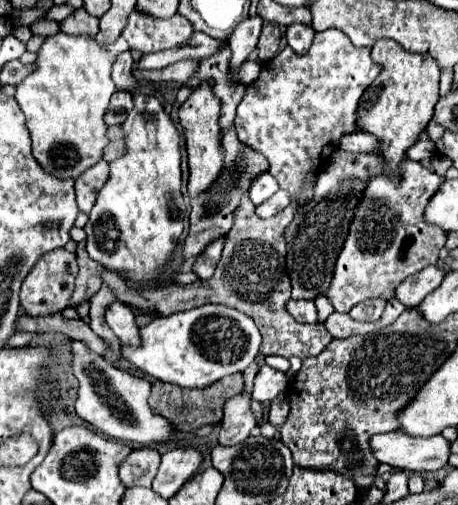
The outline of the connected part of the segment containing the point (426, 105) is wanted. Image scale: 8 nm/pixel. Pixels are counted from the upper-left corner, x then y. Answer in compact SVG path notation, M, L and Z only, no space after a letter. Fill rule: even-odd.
M392 39L376 41L372 59L382 67L382 73L360 97L356 123L360 131L376 135L378 149L372 153L336 151L318 175L312 203L300 207L292 223L286 227L286 271L292 283L292 299L316 299L328 291L336 255L348 237L352 215L364 195L368 179L380 173L396 175L398 165L406 159L406 151L418 141L418 135L434 115L440 81L440 69L434 59L408 53Z

